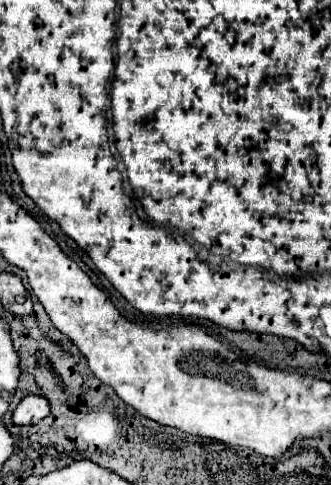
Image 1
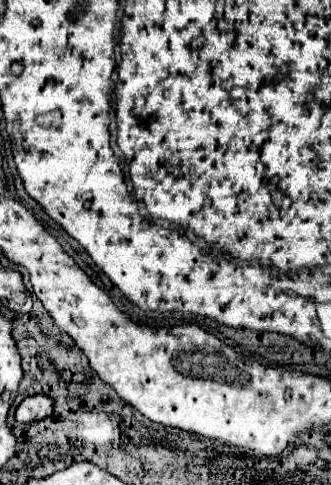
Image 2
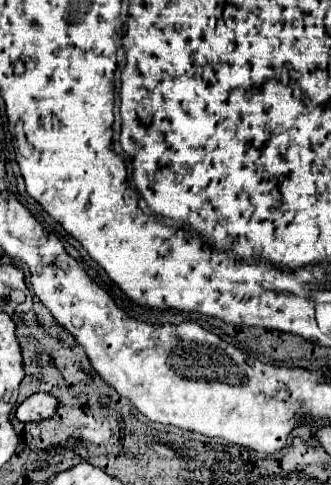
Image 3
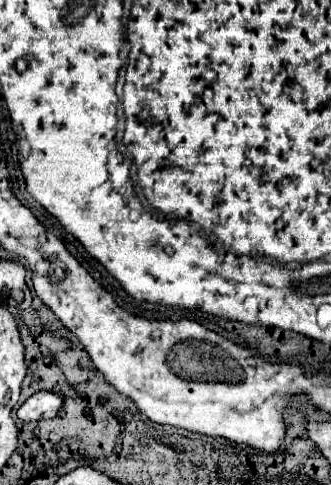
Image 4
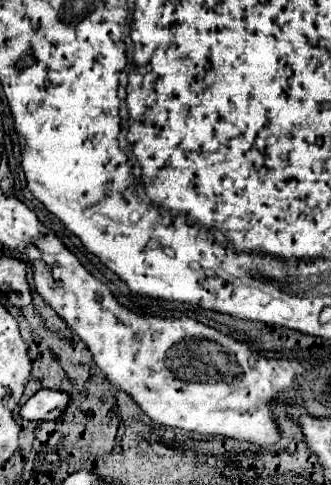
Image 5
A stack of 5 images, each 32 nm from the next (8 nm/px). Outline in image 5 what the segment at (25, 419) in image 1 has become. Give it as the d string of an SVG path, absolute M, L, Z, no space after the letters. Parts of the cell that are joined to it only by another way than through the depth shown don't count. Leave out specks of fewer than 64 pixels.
M40 390L22 406L20 416L26 420L56 420L68 404L70 396L66 392Z

